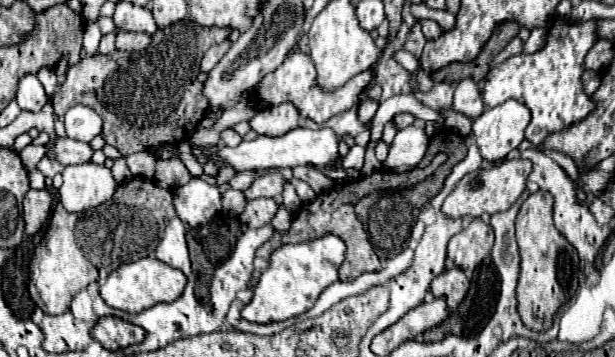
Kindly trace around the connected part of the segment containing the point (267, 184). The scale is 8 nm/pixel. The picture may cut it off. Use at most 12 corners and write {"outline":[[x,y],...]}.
{"outline":[[278,173],[258,177],[246,191],[246,201],[272,197],[282,201],[284,177]]}

